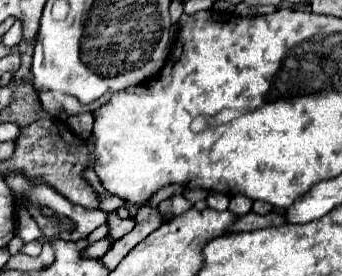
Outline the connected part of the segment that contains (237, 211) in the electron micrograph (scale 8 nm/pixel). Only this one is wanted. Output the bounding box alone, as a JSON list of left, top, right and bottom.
[229,196,253,216]

